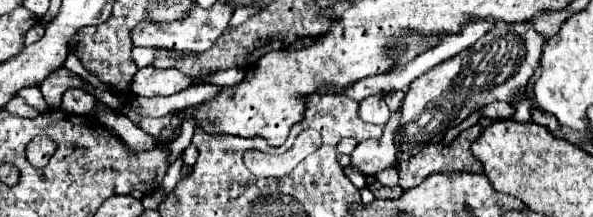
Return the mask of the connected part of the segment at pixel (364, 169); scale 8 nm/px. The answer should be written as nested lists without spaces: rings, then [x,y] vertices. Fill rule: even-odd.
[[[394,112],[390,122],[386,124],[386,132],[382,140],[366,140],[358,144],[352,154],[352,166],[356,166],[362,174],[376,174],[384,168],[390,168],[396,160],[396,146],[394,146],[394,132],[398,128],[400,114]]]

